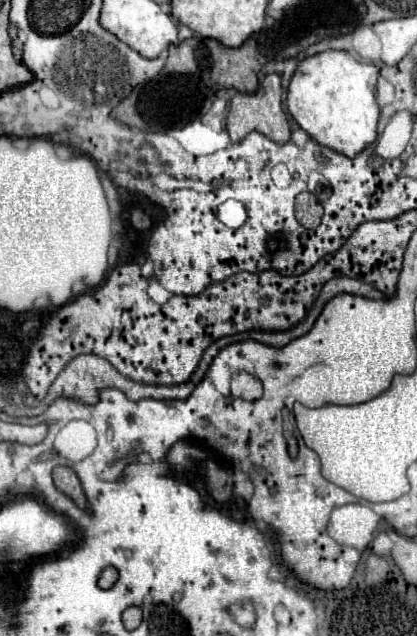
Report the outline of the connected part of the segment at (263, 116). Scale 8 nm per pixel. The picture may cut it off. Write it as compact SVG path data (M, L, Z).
M270 73L264 77L256 93L236 93L230 101L230 111L226 119L226 129L230 133L230 141L242 141L250 131L264 133L276 143L286 143L290 141L290 125L288 119L282 111L282 87L280 87L280 77L276 73Z

